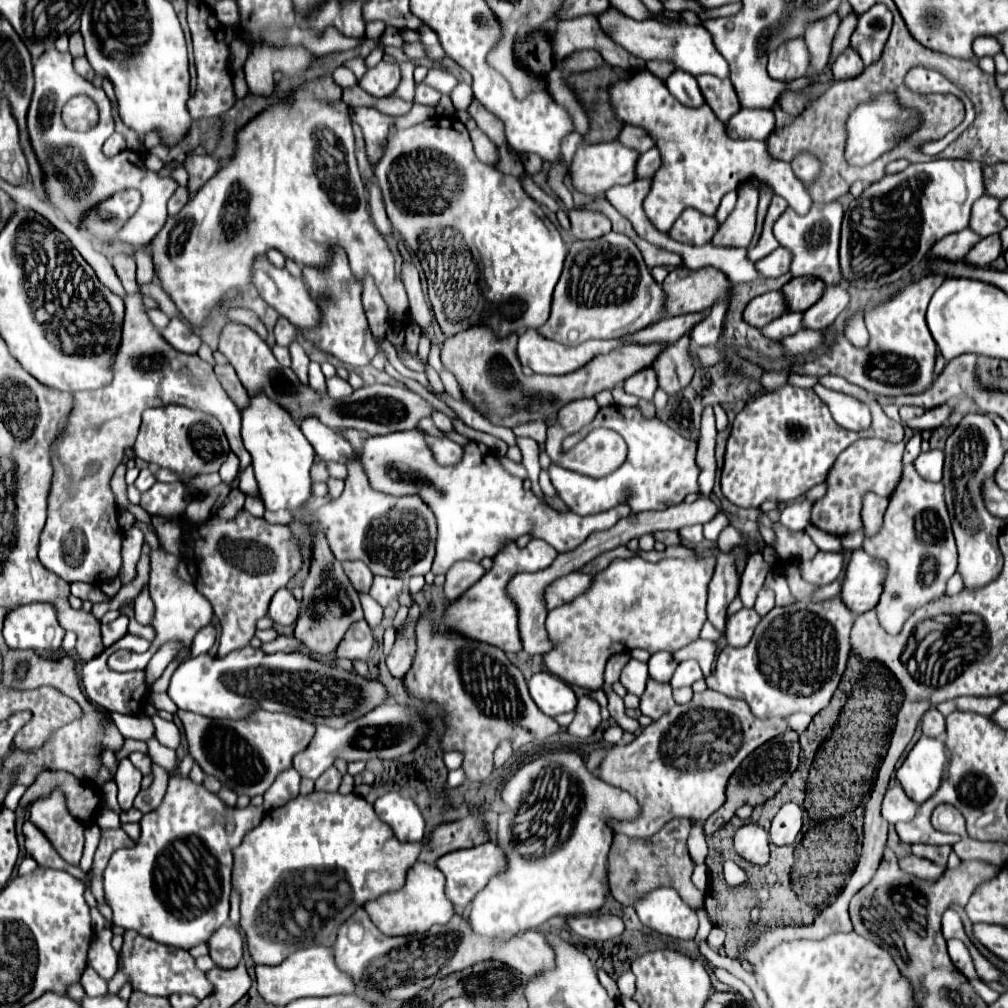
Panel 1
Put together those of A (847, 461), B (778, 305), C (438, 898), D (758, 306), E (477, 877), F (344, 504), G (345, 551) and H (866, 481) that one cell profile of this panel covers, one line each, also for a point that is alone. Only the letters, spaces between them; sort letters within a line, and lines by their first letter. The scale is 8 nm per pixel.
A H
B D
C
E
F G

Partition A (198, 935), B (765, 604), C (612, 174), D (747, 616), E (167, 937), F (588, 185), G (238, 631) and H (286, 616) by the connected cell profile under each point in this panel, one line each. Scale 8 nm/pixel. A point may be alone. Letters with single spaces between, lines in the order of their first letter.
A E
B
C F
D
G
H

